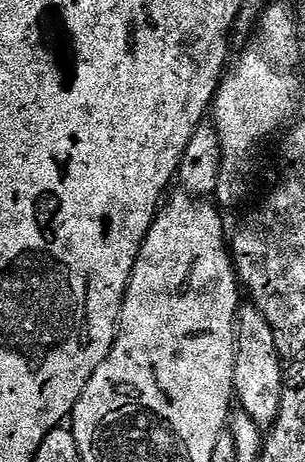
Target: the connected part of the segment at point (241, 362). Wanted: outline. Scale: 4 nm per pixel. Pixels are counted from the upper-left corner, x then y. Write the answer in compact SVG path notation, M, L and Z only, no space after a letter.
M252 304L244 305L239 311L236 331L235 345L235 394L234 399L238 407L245 413L253 417L258 422L260 428L267 430L275 423L281 410L283 401L283 386L285 383L285 372L283 376L285 361L280 356L276 346L276 339L273 330L269 327L269 322L265 321L265 316L261 314L258 307Z

